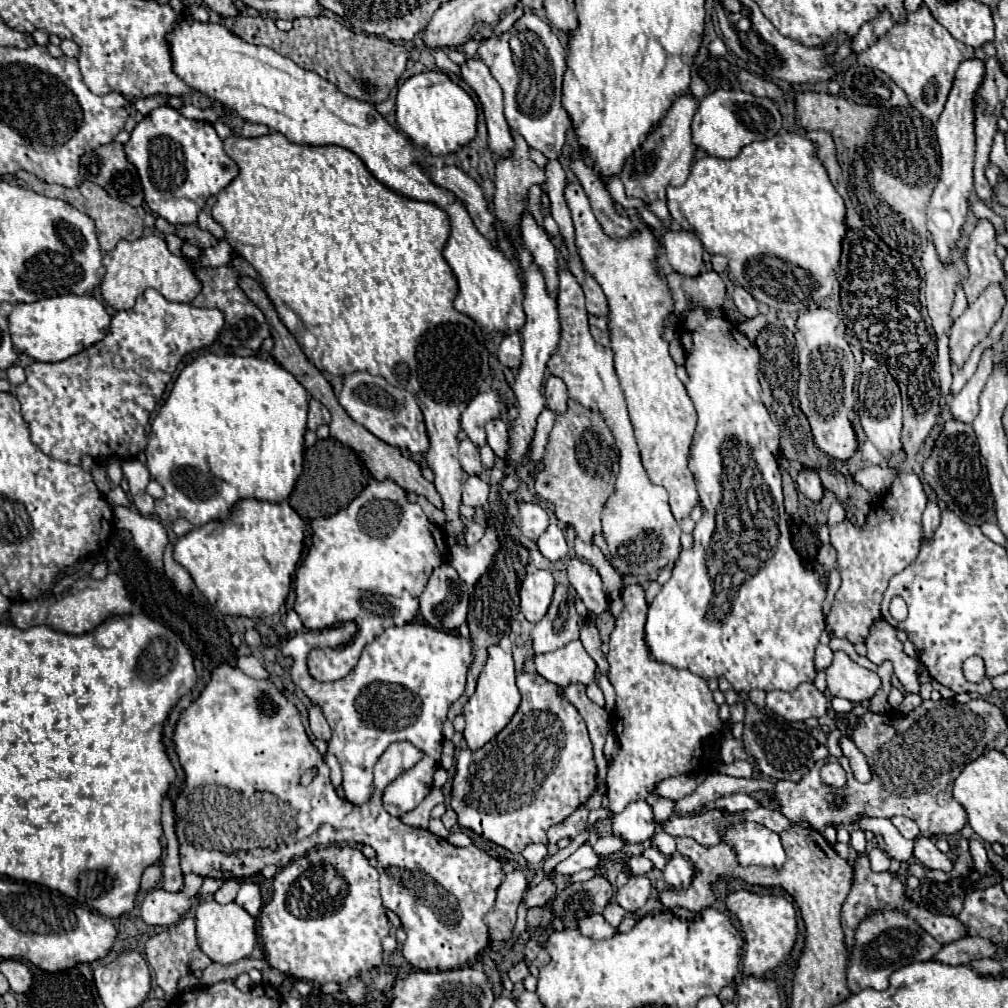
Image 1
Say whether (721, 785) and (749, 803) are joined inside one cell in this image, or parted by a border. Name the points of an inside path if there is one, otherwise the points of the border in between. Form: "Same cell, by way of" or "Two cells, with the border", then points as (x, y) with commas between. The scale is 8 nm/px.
Two cells, with the border (707, 808), (708, 803), (717, 801), (719, 798), (725, 796), (730, 796), (731, 794), (745, 793), (748, 795), (755, 796)

